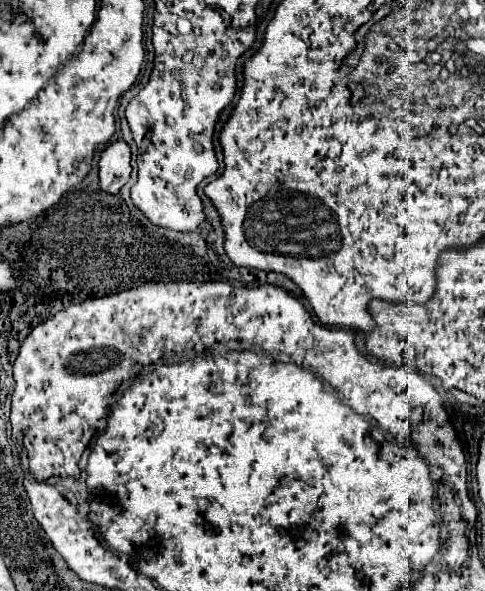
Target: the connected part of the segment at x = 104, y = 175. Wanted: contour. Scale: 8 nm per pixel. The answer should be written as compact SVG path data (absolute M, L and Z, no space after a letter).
M124 141L110 143L100 153L100 189L116 195L130 179L130 147Z

